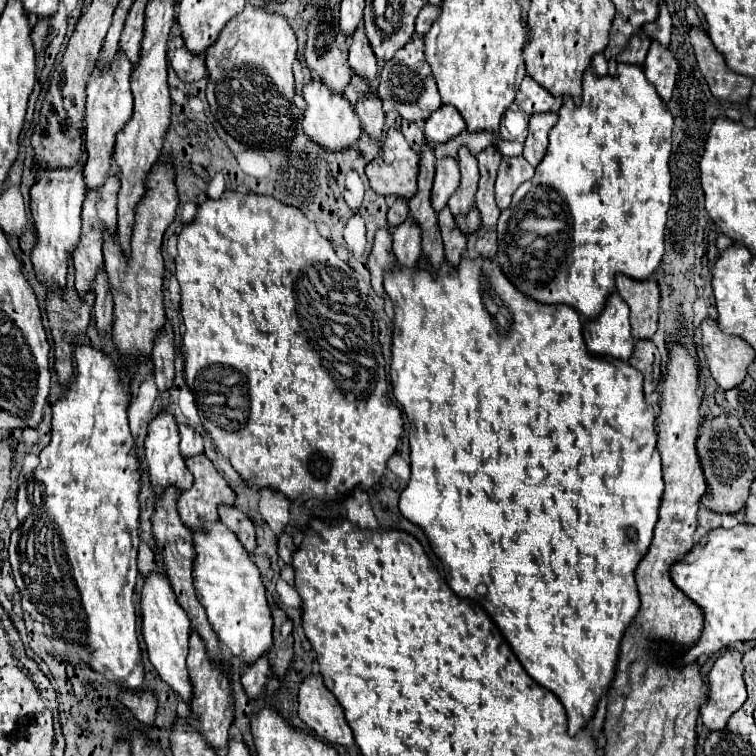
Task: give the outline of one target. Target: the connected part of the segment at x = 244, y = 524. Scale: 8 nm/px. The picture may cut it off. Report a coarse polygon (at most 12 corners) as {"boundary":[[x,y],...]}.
{"boundary":[[220,505],[220,521],[248,553],[256,549],[254,523],[236,507]]}

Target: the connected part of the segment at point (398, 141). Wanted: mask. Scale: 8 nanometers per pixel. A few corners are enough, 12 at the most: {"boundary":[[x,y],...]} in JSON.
{"boundary":[[396,129],[366,167],[378,195],[408,201],[418,155]]}

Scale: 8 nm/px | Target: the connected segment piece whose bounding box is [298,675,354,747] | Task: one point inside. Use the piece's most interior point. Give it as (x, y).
(317, 707)

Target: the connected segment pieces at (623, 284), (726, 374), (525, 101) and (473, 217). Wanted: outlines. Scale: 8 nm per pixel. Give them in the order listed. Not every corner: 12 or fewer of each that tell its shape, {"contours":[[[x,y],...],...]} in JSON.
{"contours":[[[618,277],[616,293],[630,307],[632,337],[658,329],[658,283]],[[702,321],[698,337],[716,383],[742,385],[754,363],[744,339]],[[524,77],[518,107],[532,113],[558,113],[562,101],[534,79]],[[470,209],[456,217],[456,225],[464,235],[480,227],[478,211]]]}

